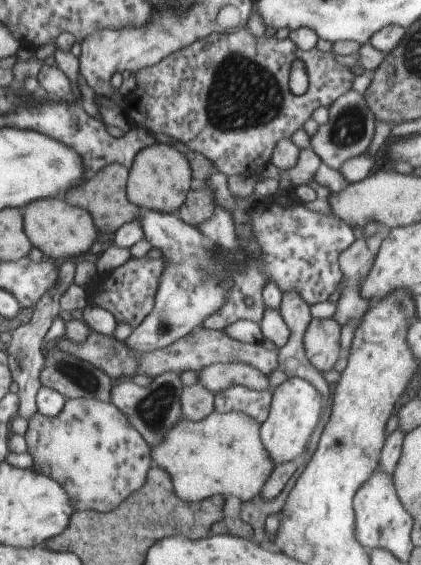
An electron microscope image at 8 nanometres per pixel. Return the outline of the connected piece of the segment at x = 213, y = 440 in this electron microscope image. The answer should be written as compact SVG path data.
M241 410L214 411L198 422L183 417L170 428L159 446L151 448L150 454L154 465L169 472L177 497L189 503L213 496L228 499L232 495L250 502L261 495L275 467L262 444L260 423Z

